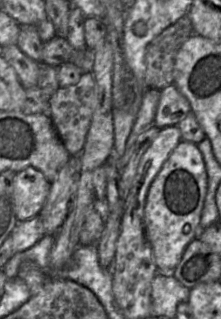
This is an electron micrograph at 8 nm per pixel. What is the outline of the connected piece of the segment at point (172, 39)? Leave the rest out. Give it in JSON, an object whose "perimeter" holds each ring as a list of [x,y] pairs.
{"perimeter":[[[182,16],[147,46],[145,88],[162,90],[174,84],[174,64],[181,46],[194,35],[189,16]]]}

